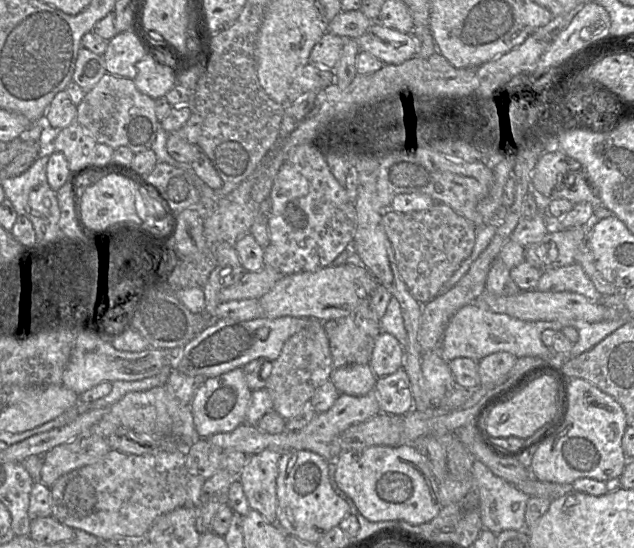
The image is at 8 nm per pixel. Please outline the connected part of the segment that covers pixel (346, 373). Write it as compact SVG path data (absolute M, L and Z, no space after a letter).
M353 364L333 369L330 380L340 393L363 396L375 389L377 377L368 364Z

